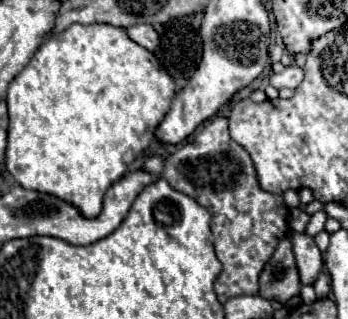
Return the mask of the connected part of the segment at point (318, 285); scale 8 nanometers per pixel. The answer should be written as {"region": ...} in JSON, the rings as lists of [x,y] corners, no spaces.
{"region":[[[321,271],[319,273],[319,277],[315,279],[315,283],[313,283],[313,287],[315,287],[315,293],[317,293],[317,297],[319,299],[323,299],[323,297],[327,297],[329,295],[329,291],[331,291],[331,279],[329,279],[329,275],[325,273],[325,271]]]}

